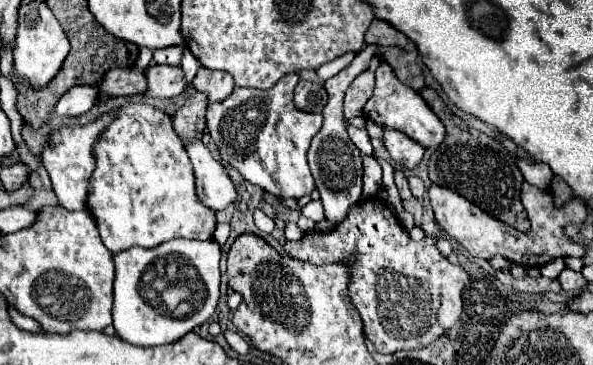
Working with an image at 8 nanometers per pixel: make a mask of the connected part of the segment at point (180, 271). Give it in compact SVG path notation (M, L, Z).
M175 239L155 249L133 247L113 255L115 263L115 303L113 325L117 335L133 345L159 347L179 341L183 335L203 325L219 301L219 257L217 241Z

